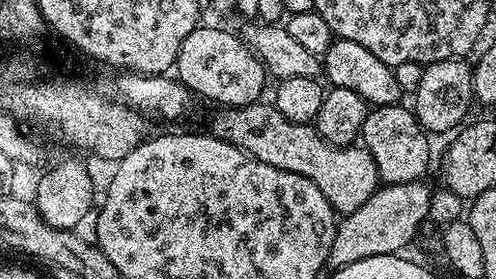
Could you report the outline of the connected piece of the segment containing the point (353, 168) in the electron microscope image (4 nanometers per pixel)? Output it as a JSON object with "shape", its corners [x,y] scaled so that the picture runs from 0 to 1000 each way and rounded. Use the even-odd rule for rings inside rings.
{"shape":[[[520,358],[502,380],[474,380],[438,401],[446,409],[429,423],[429,491],[464,509],[492,552],[522,570],[530,588],[546,588],[546,602],[571,602],[627,645],[627,659],[659,703],[681,771],[716,760],[716,746],[726,746],[758,688],[764,663],[760,606],[734,520],[669,523],[637,448],[579,430],[556,380],[532,380],[530,369]]]}

